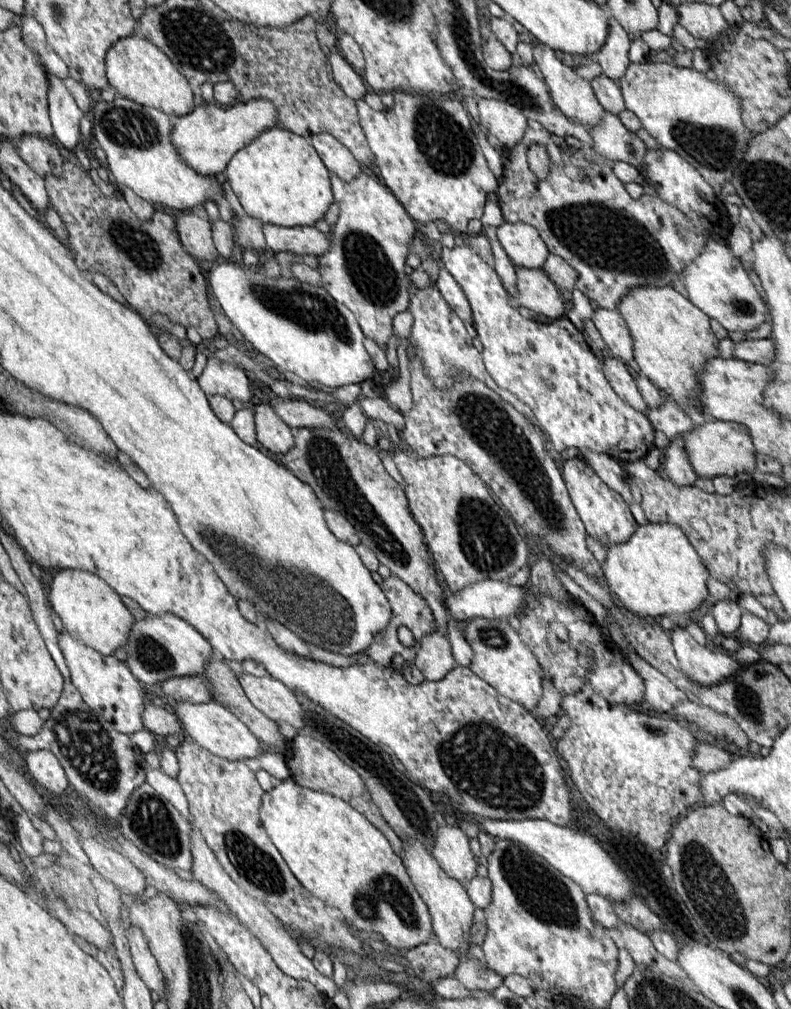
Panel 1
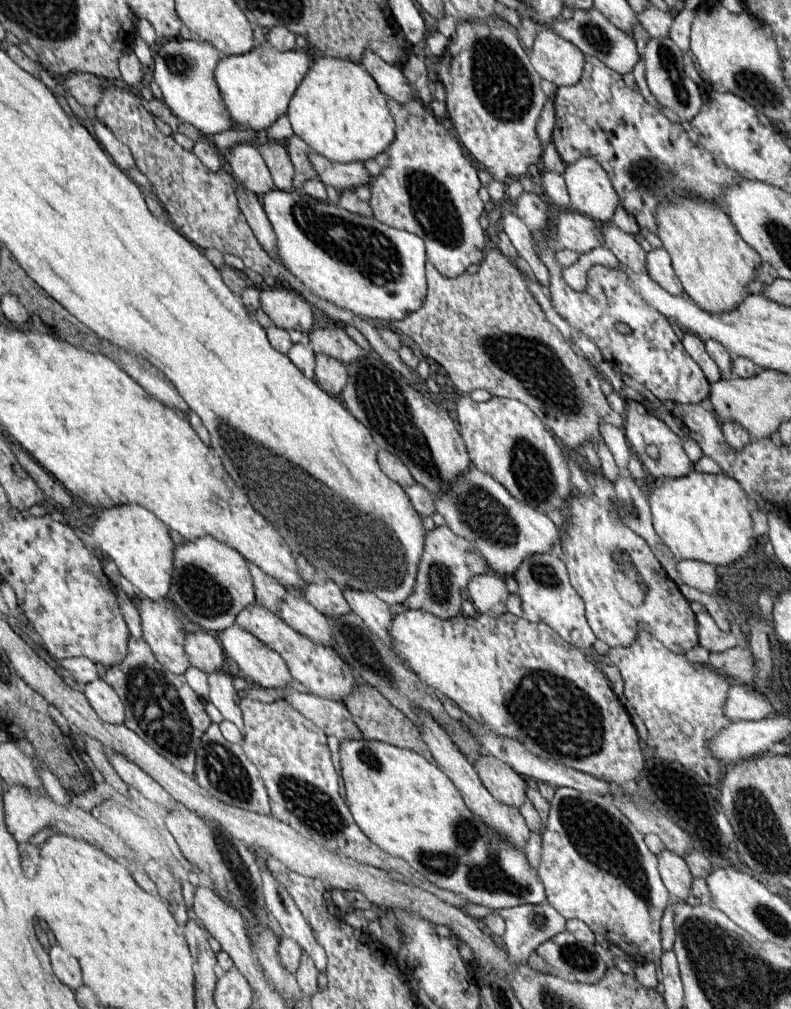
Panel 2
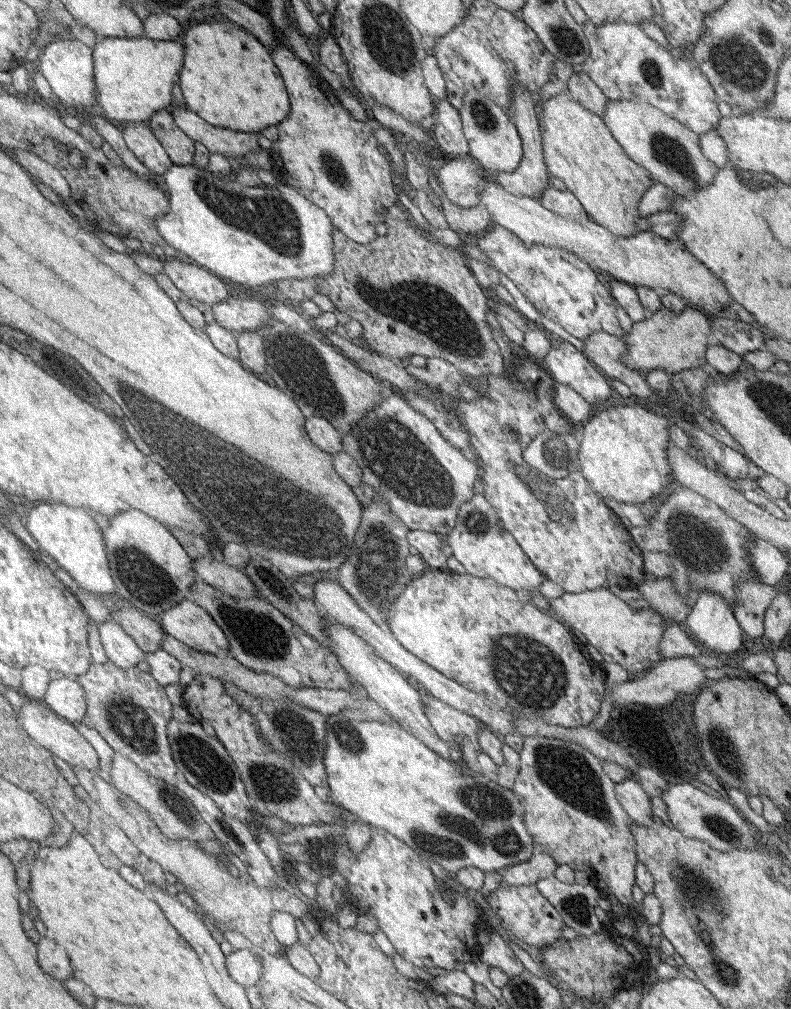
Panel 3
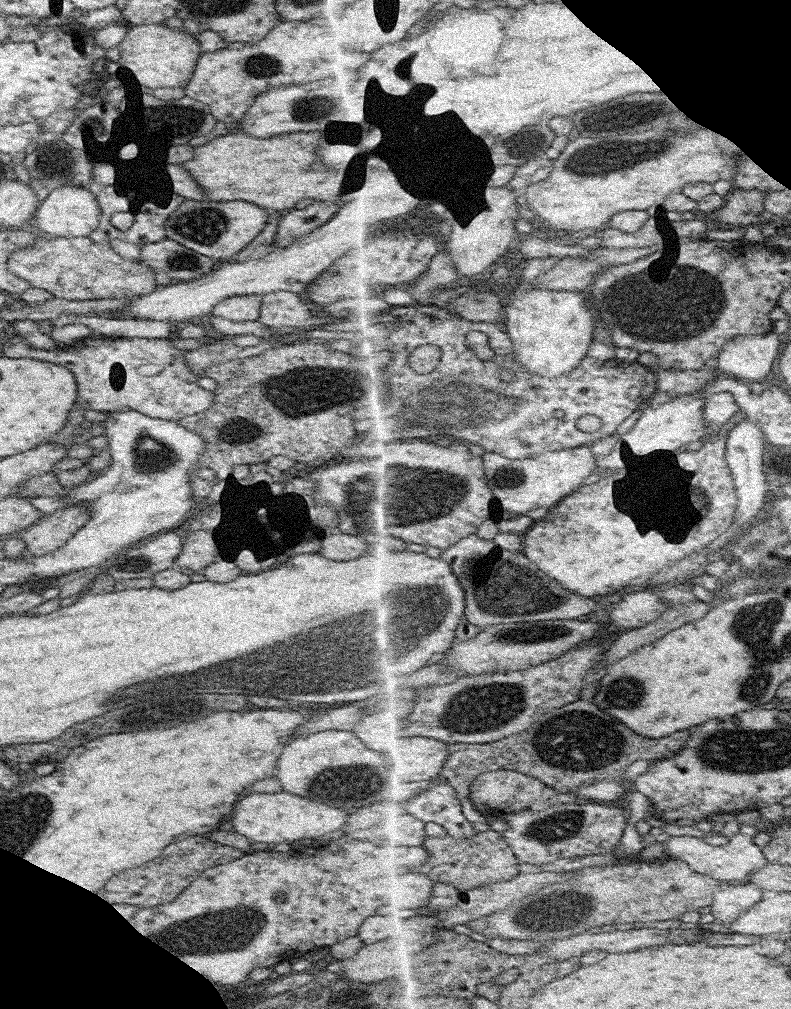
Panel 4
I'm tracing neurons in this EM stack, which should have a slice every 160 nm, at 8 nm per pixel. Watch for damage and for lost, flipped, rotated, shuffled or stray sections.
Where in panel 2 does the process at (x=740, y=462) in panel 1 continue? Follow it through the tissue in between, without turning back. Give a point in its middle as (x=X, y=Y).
(x=760, y=404)

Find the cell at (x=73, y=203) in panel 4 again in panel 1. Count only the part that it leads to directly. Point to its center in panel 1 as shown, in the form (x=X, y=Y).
(x=509, y=124)

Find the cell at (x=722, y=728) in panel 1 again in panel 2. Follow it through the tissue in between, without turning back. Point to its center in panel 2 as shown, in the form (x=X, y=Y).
(x=737, y=663)

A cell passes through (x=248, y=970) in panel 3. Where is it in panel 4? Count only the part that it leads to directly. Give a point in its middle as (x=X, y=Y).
(x=729, y=901)

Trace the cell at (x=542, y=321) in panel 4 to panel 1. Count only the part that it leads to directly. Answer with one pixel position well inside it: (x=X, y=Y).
(x=658, y=573)

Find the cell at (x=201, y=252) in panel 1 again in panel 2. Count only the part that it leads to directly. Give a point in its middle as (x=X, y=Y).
(x=248, y=163)

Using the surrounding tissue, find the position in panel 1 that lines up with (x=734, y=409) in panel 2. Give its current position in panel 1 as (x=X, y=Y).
(x=668, y=460)

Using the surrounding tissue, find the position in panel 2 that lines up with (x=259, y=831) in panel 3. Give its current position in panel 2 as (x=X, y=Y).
(x=278, y=848)

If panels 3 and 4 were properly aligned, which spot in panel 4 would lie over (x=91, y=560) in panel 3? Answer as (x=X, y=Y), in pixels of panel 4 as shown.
(x=319, y=806)

